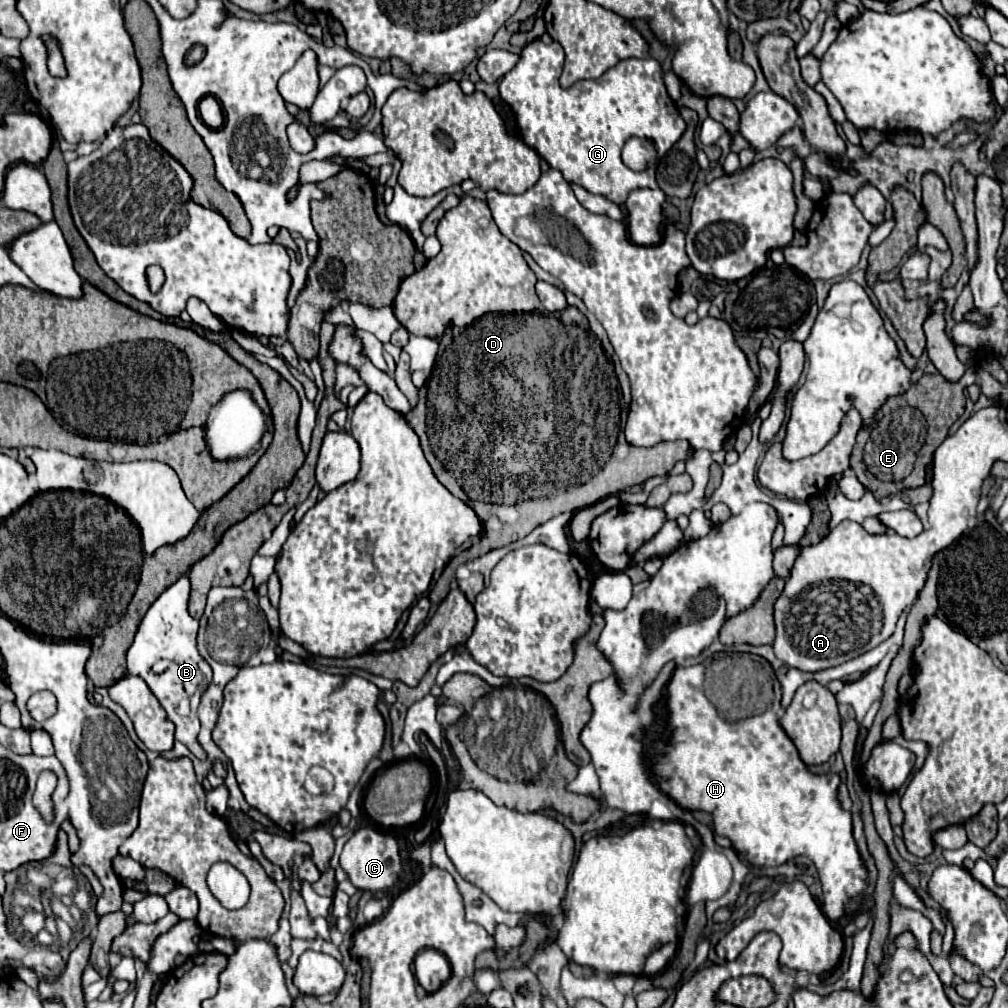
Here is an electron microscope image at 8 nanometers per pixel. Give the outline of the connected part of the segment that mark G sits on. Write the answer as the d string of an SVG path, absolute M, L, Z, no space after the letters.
M534 40L522 48L518 64L500 82L500 98L516 114L516 122L524 142L530 148L534 148L538 156L544 158L552 168L560 170L566 182L578 182L588 192L602 194L616 204L624 204L632 190L658 188L654 168L646 168L644 172L634 172L628 166L624 166L620 152L628 138L638 136L652 140L656 152L664 156L686 130L686 124L678 108L674 106L674 100L666 92L662 80L662 66L654 58L642 58L642 60L628 58L620 60L614 68L606 70L598 80L580 80L570 88L562 88L558 84L558 78L561 76L564 61L565 53L558 42L544 44L540 40Z

